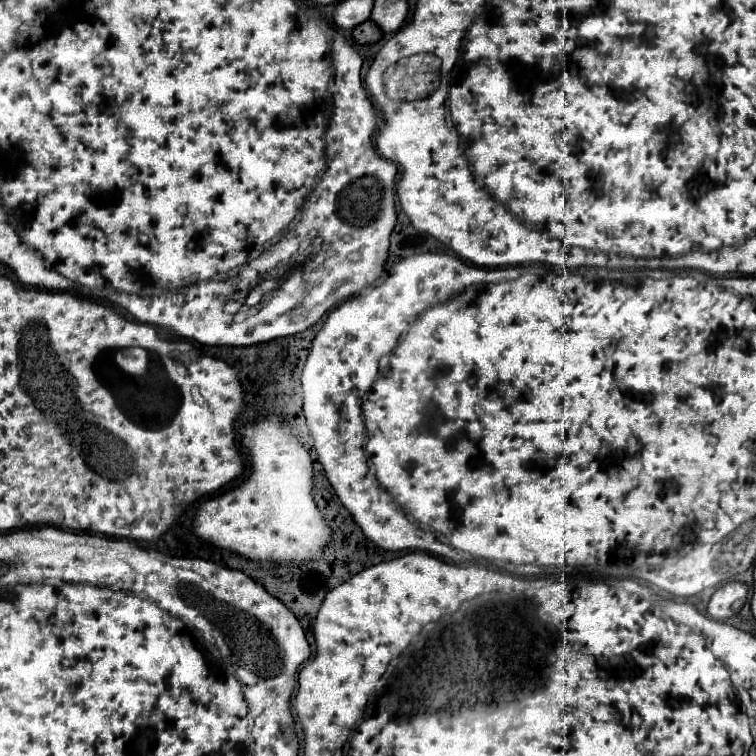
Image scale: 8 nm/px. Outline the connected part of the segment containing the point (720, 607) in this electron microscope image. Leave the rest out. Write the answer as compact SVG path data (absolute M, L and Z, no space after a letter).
M730 581L718 587L718 591L712 595L708 603L708 615L712 615L718 621L728 619L742 609L744 601L746 601L746 585L740 581Z

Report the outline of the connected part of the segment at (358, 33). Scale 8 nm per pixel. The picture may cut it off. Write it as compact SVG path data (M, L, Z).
M366 21L352 31L352 37L360 45L370 45L370 43L376 43L382 39L382 31L372 21Z

